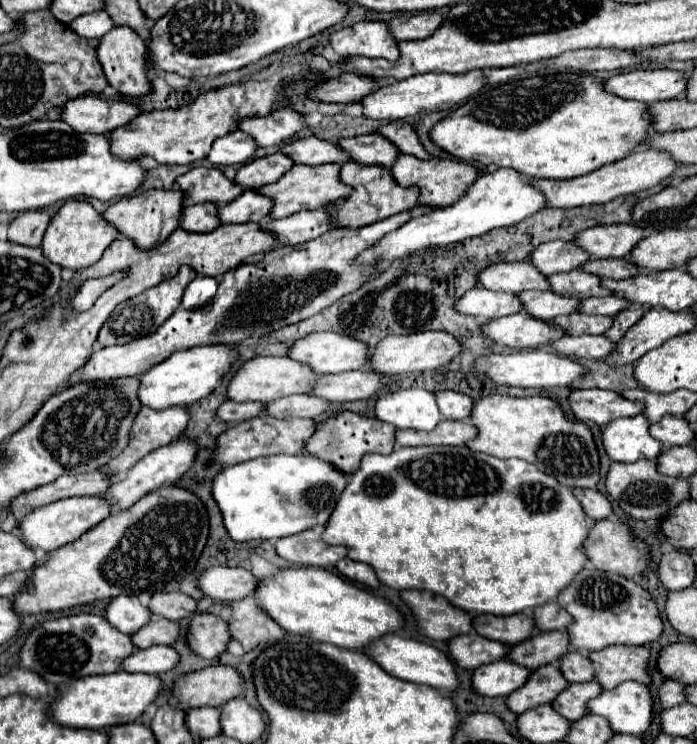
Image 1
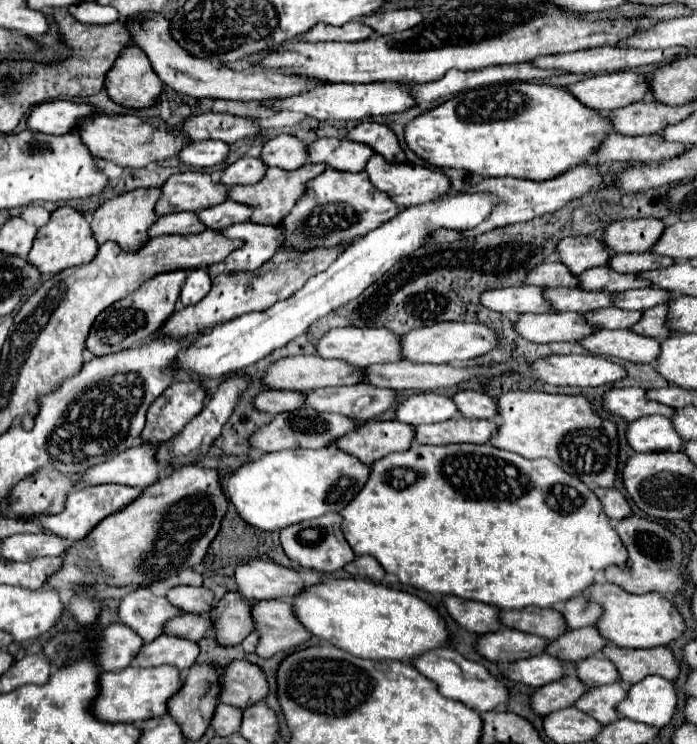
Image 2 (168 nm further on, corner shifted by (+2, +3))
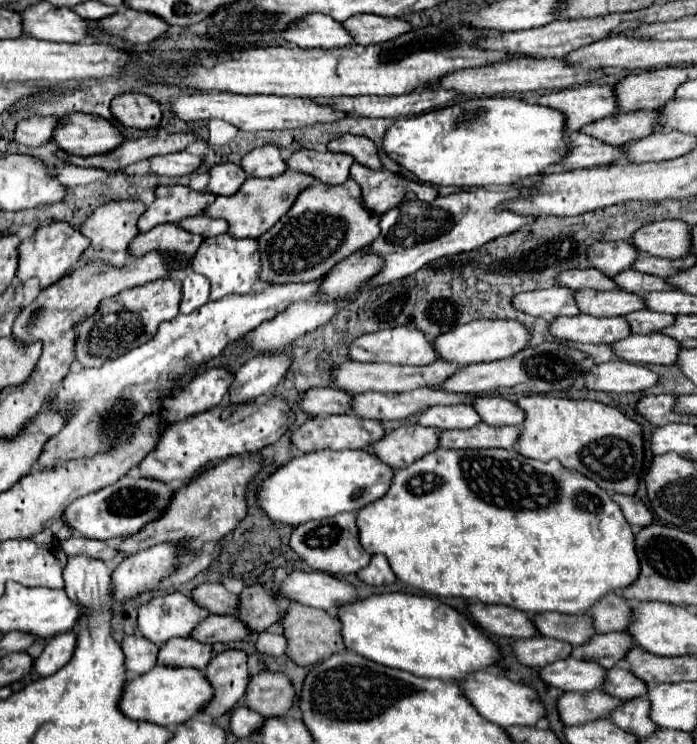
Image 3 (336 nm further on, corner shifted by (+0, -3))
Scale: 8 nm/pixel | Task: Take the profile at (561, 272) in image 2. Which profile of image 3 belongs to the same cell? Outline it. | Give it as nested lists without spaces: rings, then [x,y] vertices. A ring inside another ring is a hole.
[[[594,268],[588,270],[568,270],[568,272],[560,272],[560,276],[556,276],[556,282],[560,286],[572,288],[572,290],[612,290],[616,288],[616,284],[612,278],[600,274]]]

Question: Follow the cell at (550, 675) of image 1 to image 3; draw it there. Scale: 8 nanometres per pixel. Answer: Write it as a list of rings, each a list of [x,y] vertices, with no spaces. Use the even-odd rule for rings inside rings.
[[[592,690],[592,692],[564,692],[558,698],[558,714],[564,726],[576,726],[576,724],[586,724],[590,720],[606,718],[620,700],[604,694],[602,690]]]

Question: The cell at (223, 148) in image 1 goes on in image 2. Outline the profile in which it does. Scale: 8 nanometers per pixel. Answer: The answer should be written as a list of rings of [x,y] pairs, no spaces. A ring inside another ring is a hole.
[[[194,142],[194,146],[186,144],[178,152],[178,160],[186,166],[210,168],[224,162],[226,154],[228,154],[228,144],[224,142]]]

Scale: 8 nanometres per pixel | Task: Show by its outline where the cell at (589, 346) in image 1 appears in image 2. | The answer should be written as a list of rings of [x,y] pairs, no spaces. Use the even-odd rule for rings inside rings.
[[[600,330],[584,338],[582,346],[596,356],[630,362],[654,362],[660,354],[660,342],[656,338],[640,336],[632,330]]]

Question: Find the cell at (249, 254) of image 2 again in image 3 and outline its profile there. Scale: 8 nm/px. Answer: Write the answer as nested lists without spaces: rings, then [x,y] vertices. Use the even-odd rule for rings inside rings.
[[[232,234],[212,236],[206,238],[198,248],[192,268],[210,280],[210,300],[220,300],[230,294],[248,294],[260,276],[260,248],[254,238],[236,238]]]

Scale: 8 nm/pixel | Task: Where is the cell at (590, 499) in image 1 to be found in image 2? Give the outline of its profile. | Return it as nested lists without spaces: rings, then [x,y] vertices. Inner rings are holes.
[[[596,488],[594,492],[602,500],[604,510],[606,510],[606,514],[608,514],[610,520],[622,520],[622,518],[626,518],[626,516],[632,514],[632,508],[630,508],[628,500],[616,488]]]

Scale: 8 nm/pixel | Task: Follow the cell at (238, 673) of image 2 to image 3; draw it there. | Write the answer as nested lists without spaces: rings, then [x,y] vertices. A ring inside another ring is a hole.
[[[260,672],[250,676],[246,688],[246,706],[260,712],[264,718],[284,716],[294,700],[294,688],[288,676],[280,672]]]

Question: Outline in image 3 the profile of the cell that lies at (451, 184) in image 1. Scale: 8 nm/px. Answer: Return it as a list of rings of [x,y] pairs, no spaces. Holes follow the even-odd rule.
[[[352,164],[350,178],[360,184],[364,204],[380,214],[396,208],[396,204],[400,204],[408,192],[414,192],[422,202],[430,202],[438,196],[438,190],[430,184],[404,180],[396,174],[390,174],[388,170],[376,172],[372,168],[364,168],[362,164]]]

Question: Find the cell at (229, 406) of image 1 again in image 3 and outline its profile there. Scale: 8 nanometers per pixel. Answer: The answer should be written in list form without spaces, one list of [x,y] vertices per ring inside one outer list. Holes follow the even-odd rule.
[[[312,388],[302,394],[298,406],[302,412],[310,416],[326,416],[326,414],[348,414],[350,394],[340,392],[336,388]]]

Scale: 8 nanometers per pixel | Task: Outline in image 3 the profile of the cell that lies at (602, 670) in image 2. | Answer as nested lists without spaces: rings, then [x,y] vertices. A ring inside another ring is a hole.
[[[614,666],[608,670],[608,680],[604,680],[602,690],[610,696],[616,696],[618,700],[630,700],[646,694],[646,684],[632,676],[628,670]]]

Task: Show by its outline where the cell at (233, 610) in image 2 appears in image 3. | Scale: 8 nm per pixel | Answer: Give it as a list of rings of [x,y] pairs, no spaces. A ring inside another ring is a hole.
[[[248,586],[240,594],[240,608],[236,618],[244,622],[250,632],[260,634],[266,632],[280,618],[280,610],[274,602],[274,596],[266,592],[262,586]]]

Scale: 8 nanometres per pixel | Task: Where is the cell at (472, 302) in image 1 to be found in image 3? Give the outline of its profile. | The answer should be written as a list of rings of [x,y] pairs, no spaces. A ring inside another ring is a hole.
[[[552,286],[546,290],[522,292],[520,296],[512,298],[512,306],[530,316],[576,316],[578,308],[572,298],[572,290],[562,286]]]

